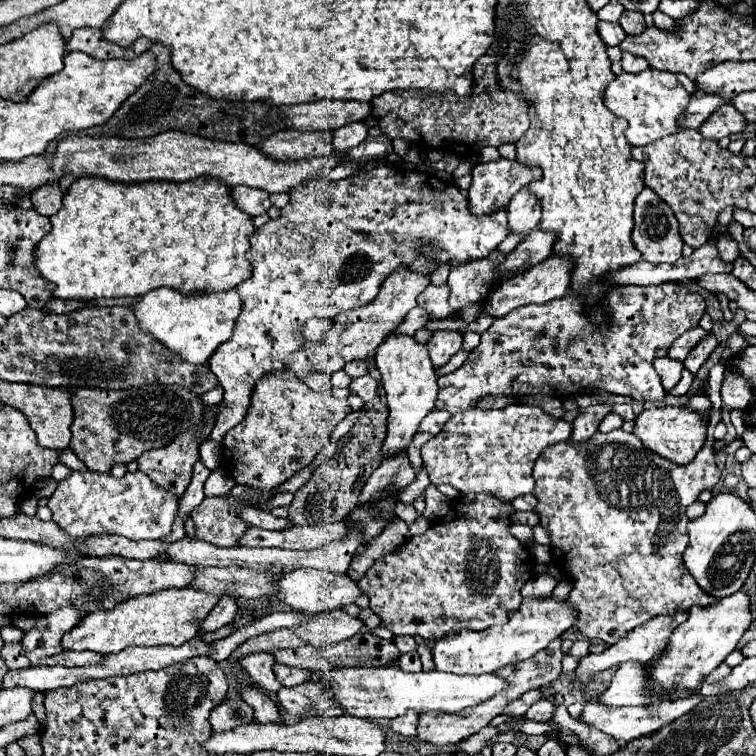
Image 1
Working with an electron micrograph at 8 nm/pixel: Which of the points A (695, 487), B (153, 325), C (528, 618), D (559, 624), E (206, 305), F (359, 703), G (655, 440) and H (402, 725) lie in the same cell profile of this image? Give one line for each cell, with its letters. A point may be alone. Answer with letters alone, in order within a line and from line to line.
A
B E
C D
F
G
H

